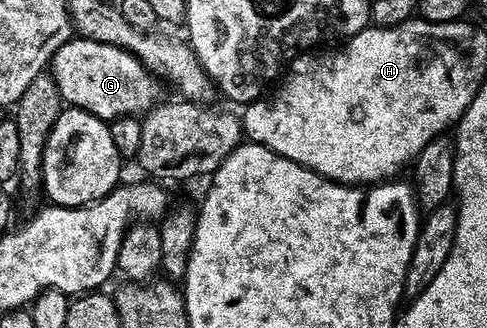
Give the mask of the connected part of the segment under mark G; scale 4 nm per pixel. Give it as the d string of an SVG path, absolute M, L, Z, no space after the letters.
M78 35L72 36L52 55L49 64L49 75L55 80L57 91L68 106L83 109L108 123L124 115L146 114L160 104L161 101L161 97L159 97L159 88L161 88L159 78L152 75L129 51L109 43L90 41Z

